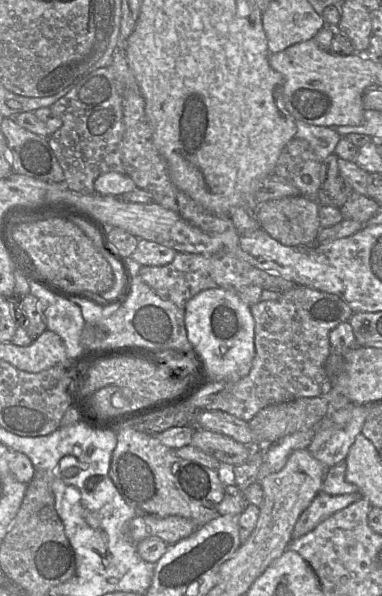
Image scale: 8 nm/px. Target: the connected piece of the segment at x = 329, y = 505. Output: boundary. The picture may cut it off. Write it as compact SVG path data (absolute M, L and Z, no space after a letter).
M320 491L298 518L293 530L292 539L300 538L309 533L328 517L348 507L362 497L359 491L335 496Z

